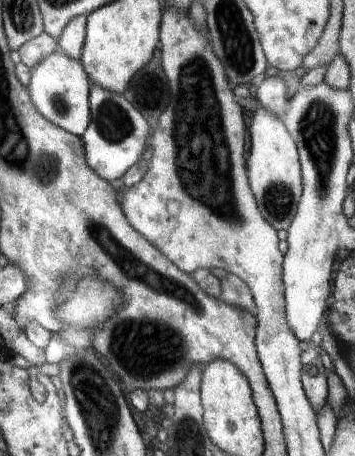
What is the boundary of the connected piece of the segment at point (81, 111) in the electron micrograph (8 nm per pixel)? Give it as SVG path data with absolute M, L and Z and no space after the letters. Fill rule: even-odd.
M60 50L45 55L33 67L28 85L33 105L36 105L36 108L49 121L52 121L53 125L80 138L92 123L92 115L89 115L89 105L91 104L89 89L92 89L92 85L89 83L89 76L84 66L80 61L67 57Z

